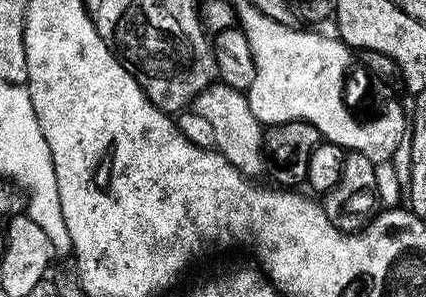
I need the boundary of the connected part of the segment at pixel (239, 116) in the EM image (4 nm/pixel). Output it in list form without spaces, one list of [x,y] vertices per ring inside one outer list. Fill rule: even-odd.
[[[219,84],[201,91],[192,103],[195,110],[214,129],[214,138],[219,142],[217,149],[233,163],[238,170],[254,175],[265,168],[268,155],[264,149],[264,125],[250,107],[249,97],[230,86]]]

